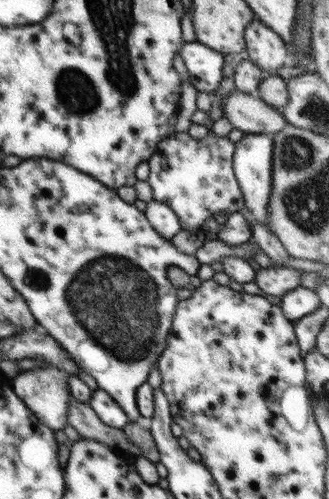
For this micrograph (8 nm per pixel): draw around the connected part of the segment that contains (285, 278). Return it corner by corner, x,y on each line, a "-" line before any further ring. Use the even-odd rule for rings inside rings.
287,266
262,268
255,273
255,283
264,293
281,298
299,289
301,271

